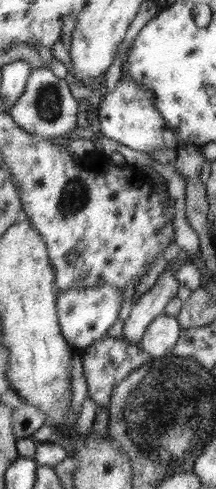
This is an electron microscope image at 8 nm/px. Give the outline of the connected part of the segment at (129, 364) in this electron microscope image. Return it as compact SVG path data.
M106 335L83 350L82 370L88 385L88 393L96 403L97 410L108 407L115 387L125 380L134 369L153 360L155 357L151 357L137 341L126 341L126 338L122 336L113 338Z

